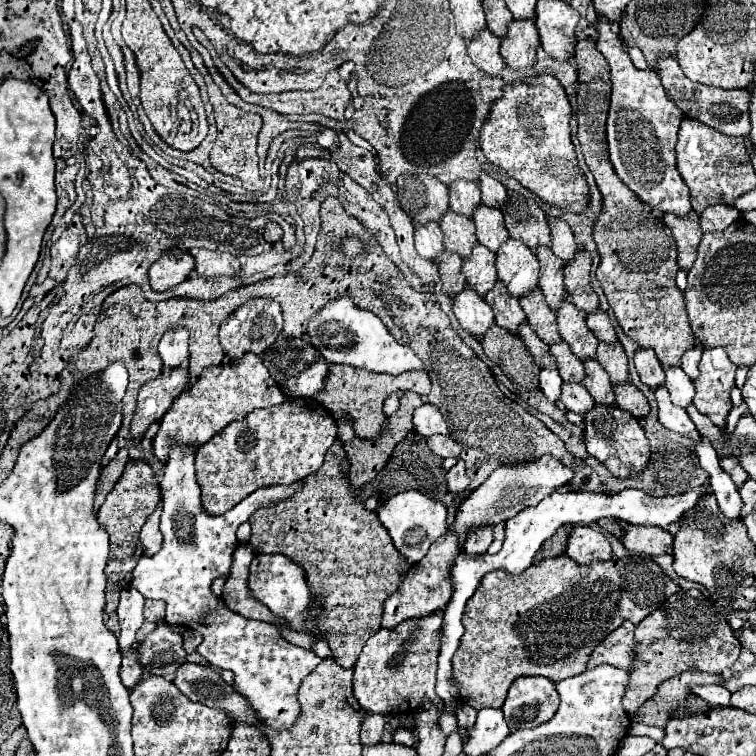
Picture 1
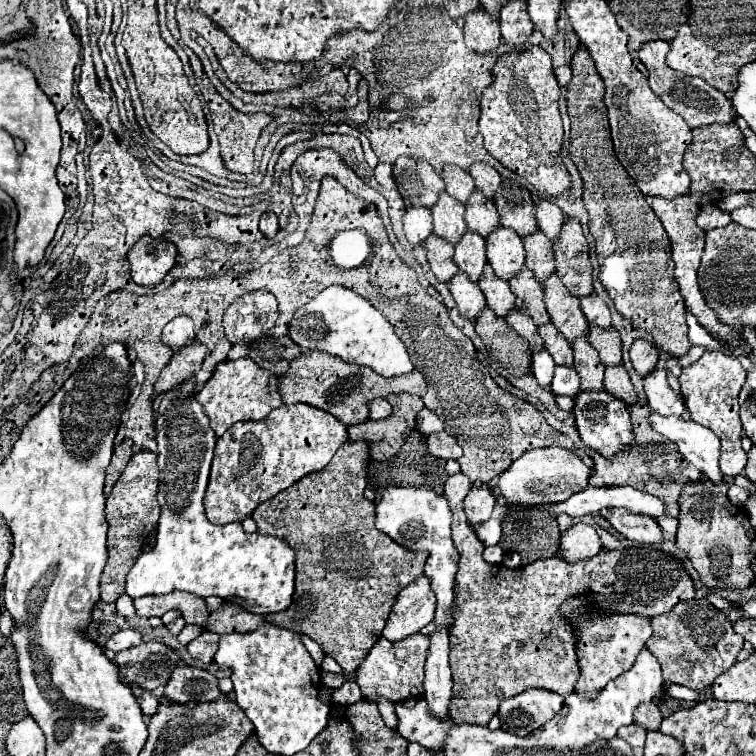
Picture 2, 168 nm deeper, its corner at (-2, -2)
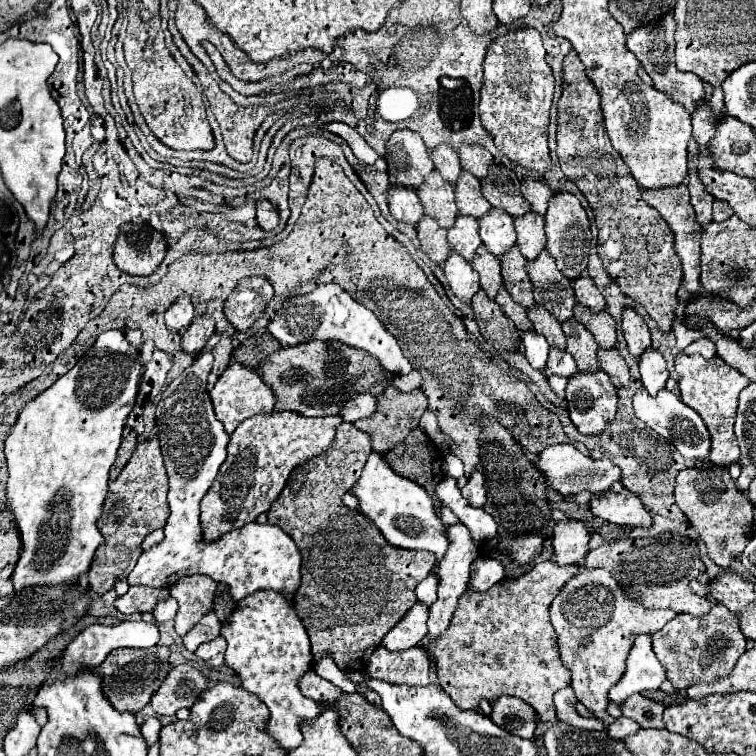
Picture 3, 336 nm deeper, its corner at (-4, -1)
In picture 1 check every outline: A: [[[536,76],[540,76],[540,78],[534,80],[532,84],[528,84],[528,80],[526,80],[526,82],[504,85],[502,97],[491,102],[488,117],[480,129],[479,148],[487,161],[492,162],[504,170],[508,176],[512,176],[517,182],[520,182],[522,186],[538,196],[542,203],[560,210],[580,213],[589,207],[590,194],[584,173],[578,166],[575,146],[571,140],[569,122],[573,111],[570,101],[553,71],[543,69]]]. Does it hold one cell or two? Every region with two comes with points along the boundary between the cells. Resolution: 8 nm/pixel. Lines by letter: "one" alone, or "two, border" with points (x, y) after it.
A: one

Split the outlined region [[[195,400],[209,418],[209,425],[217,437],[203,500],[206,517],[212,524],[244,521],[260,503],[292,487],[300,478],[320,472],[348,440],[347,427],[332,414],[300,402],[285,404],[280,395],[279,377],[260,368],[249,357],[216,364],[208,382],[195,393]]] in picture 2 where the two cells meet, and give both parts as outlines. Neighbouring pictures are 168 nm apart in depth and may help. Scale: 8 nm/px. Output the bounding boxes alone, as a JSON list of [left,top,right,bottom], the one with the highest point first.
[[195,357,285,437],[203,402,348,525]]

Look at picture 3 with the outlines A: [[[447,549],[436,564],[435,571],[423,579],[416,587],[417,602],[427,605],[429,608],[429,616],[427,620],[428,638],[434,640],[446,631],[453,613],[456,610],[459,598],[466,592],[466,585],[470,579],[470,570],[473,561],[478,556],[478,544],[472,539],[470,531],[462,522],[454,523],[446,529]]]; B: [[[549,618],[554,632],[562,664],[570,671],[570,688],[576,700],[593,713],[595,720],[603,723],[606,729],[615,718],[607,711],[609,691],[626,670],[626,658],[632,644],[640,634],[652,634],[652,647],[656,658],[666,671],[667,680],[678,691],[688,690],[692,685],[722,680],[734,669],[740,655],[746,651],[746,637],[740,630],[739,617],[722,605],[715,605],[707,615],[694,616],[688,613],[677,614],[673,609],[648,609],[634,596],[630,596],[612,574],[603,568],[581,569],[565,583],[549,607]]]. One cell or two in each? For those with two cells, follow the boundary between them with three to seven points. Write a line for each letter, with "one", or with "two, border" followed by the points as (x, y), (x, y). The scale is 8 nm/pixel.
A: two, border (435, 570), (435, 574), (438, 577), (436, 599), (429, 608)
B: two, border (676, 613), (664, 625), (652, 634)

